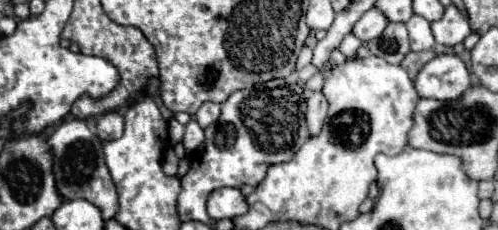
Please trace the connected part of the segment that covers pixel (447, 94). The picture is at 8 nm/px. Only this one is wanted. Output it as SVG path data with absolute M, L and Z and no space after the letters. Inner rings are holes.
M437 55L417 75L415 89L429 99L455 99L471 85L471 75L457 55Z

